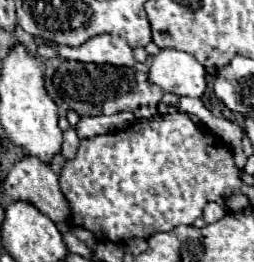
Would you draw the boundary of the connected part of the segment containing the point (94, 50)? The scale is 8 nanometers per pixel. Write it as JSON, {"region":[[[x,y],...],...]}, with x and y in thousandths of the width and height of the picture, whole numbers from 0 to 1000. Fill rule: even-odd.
{"region":[[[382,134],[358,141],[343,164],[311,179],[232,179],[224,164],[201,164],[193,149],[161,149],[154,172],[201,172],[224,187],[224,202],[248,225],[319,233],[319,240],[429,240],[429,248],[500,248],[524,256],[524,195],[500,172],[492,149],[469,149],[469,134]]]}

